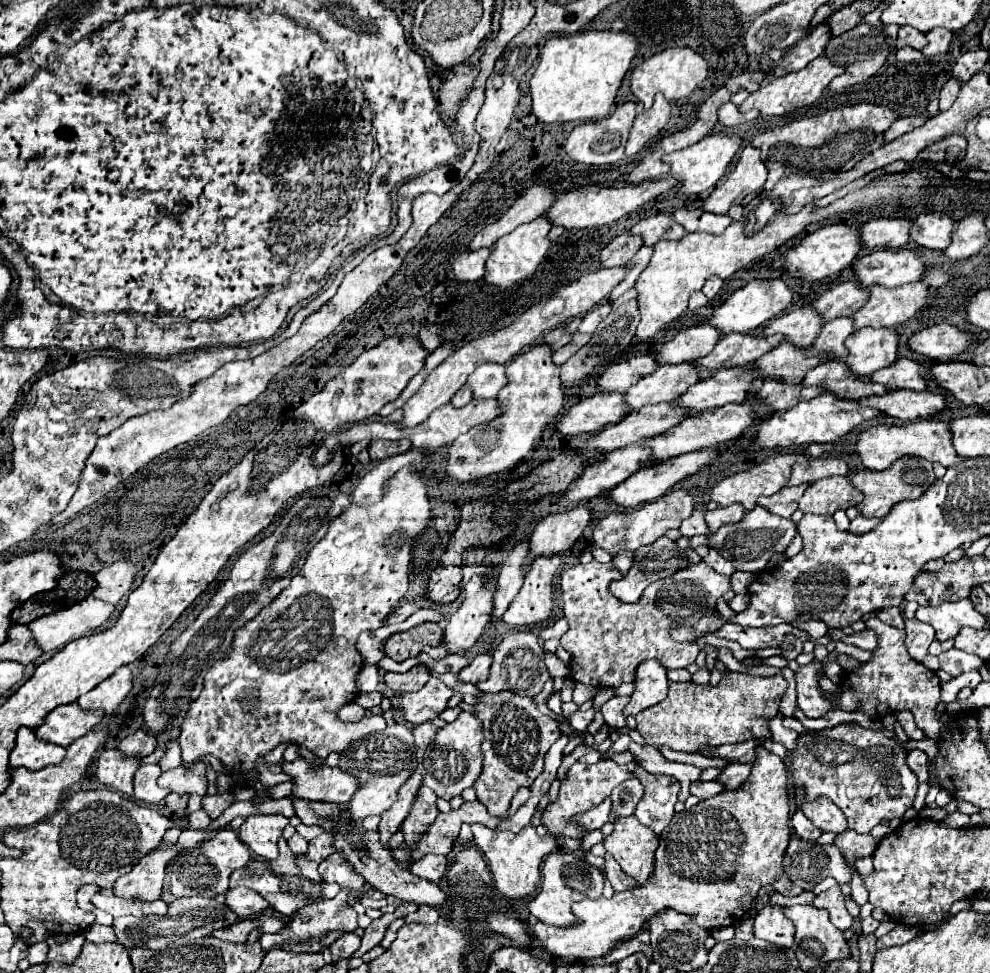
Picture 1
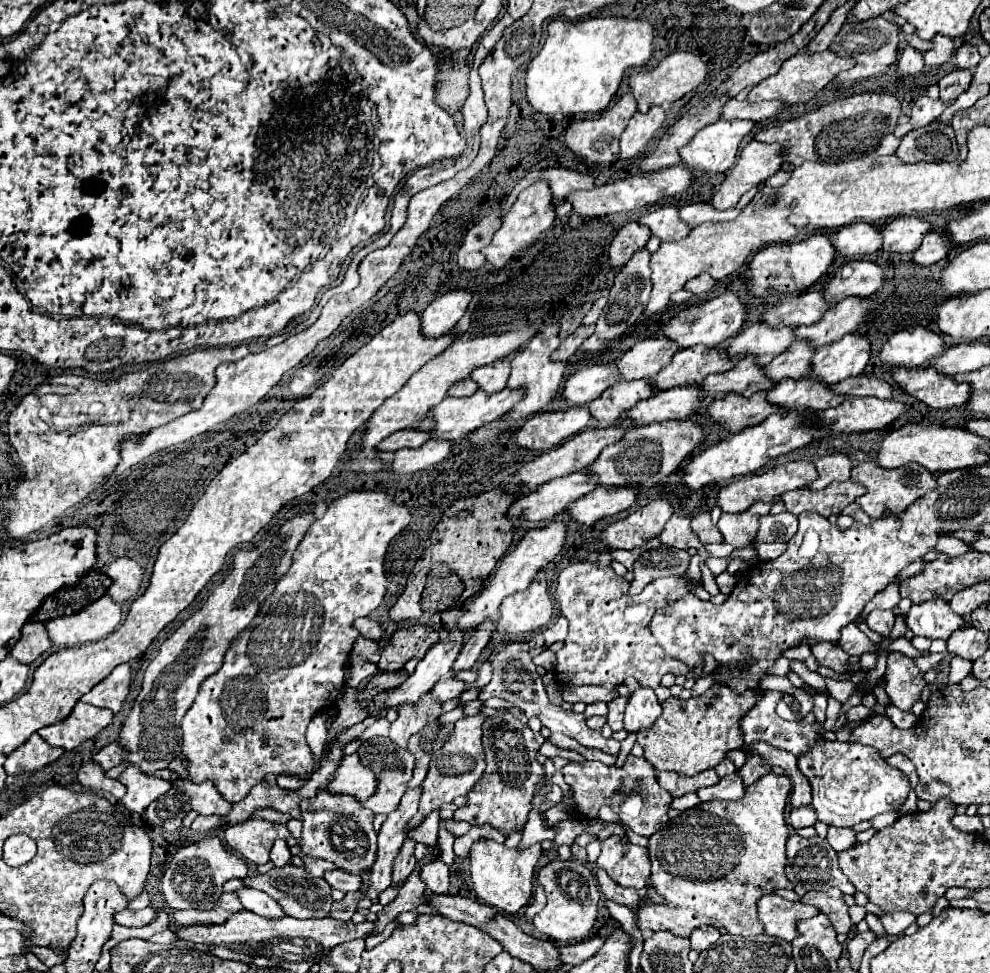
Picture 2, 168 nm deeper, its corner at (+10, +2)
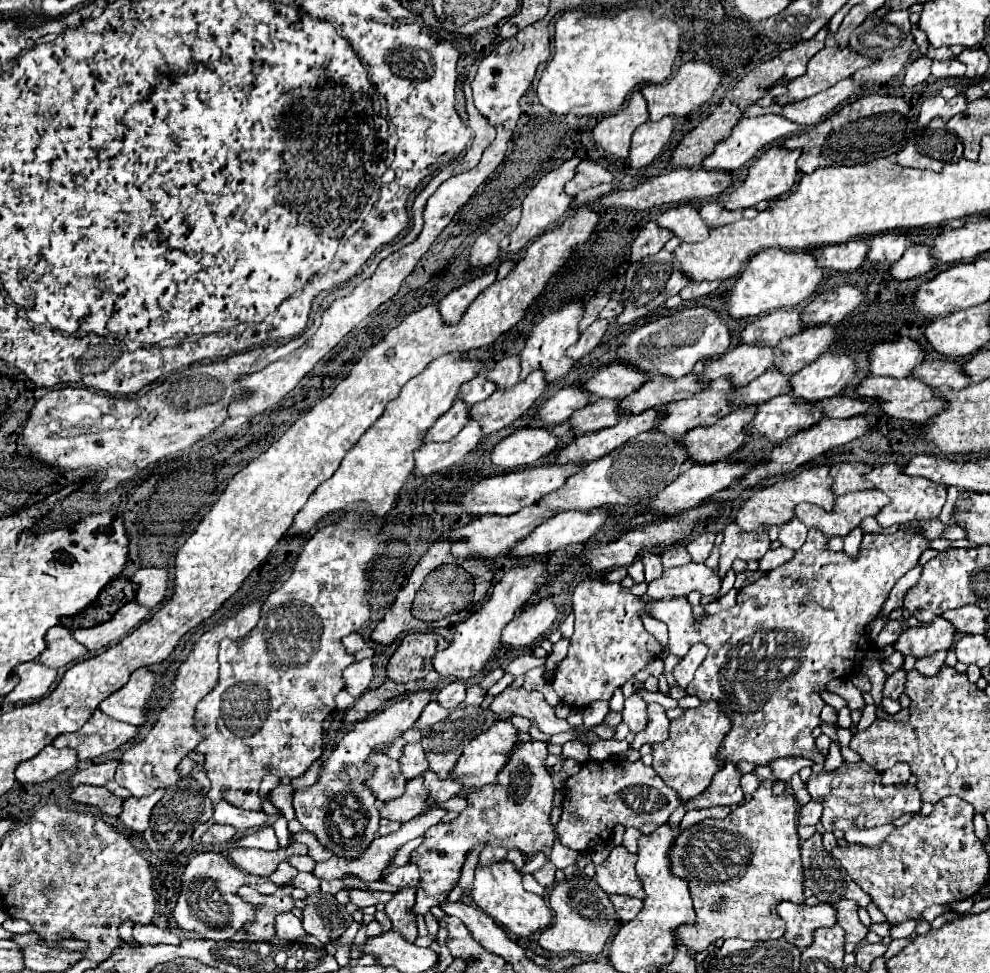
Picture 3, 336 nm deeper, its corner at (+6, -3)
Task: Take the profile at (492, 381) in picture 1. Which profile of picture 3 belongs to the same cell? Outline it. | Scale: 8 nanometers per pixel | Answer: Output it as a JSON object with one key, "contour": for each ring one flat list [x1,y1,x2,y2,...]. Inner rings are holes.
{"contour":[[509,356,499,360,491,370,487,370,487,378,497,384,497,388,513,388,519,382,519,356]]}

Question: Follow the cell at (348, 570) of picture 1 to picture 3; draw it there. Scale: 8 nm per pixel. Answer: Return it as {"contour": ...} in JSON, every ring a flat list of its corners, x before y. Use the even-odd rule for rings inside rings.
{"contour":[[349,514,337,524,323,526,321,530,317,530,317,534,313,538,307,540,301,556,297,558,297,562,293,566,291,578,287,582,283,582,281,588,271,592,269,598,263,602,259,624,241,640,229,640,229,638,221,640,221,650,219,650,221,680,219,680,217,688,213,688,197,706,197,722,199,722,197,730,201,730,205,740,197,746,195,752,205,754,205,772,207,772,207,778,211,780,209,798,211,798,213,804,217,804,219,800,227,800,229,804,233,804,237,808,243,808,243,810,261,810,261,798,259,798,257,790,259,790,259,784,261,784,263,776,275,774,279,778,299,778,321,756,321,752,323,752,323,722,337,710,335,696,345,688,343,670,353,662,353,656,345,652,345,648,341,644,341,638,355,632,361,624,365,624,369,620,369,602,367,602,369,582,365,578,365,570,367,570,367,564,377,556,381,546,385,546,385,538,377,534,377,528,371,522,363,522,363,514]]}

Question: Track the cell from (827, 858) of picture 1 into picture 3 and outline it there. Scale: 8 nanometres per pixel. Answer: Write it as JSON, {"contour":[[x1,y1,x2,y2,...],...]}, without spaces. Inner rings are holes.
{"contour":[[819,832,801,842,801,856,805,868,805,888,811,888,821,902,835,904,843,898,851,898,861,908,867,908,871,898,849,878,841,862,823,848]]}

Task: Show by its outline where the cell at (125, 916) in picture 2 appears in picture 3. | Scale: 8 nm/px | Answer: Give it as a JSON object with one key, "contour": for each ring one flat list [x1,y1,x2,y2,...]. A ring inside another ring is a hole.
{"contour":[[153,924,149,926,133,926,133,938,141,944,141,946,157,946,157,944,181,944,181,938,169,930,169,928,157,928]]}

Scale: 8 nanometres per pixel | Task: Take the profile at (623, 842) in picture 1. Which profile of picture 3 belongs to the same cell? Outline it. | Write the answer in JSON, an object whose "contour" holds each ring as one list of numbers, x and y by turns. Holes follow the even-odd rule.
{"contour":[[617,846,611,850,607,862,603,866,597,866,595,880,607,894,625,894,643,900,645,892,641,886,641,880,635,872,637,854,629,854,625,846]]}

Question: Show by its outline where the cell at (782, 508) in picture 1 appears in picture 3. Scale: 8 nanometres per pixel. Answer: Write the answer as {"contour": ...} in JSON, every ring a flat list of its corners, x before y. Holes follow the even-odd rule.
{"contour":[[735,522,727,524,725,540,719,546,719,578,731,570,735,558,739,560,761,560,769,550,769,534,743,532]]}

